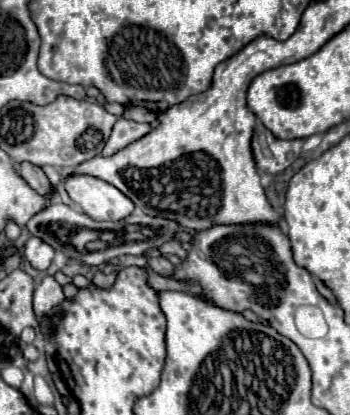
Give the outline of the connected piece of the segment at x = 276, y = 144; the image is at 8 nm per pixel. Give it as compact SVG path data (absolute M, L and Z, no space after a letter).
M258 121L252 137L252 151L254 151L256 167L260 171L278 175L300 157L302 139L292 139L292 141L278 139Z

